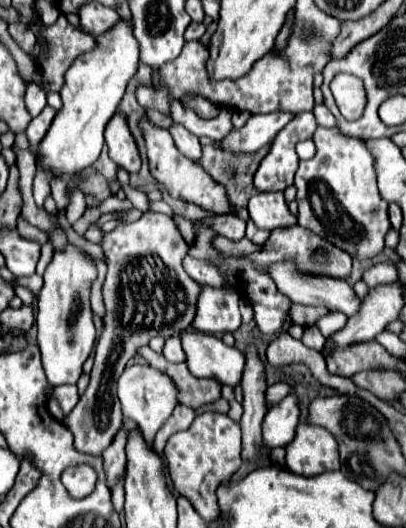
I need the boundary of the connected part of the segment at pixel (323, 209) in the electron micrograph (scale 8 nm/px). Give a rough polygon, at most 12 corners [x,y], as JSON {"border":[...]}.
{"border":[[318,126],[298,224],[368,260],[388,202],[364,140]]}

